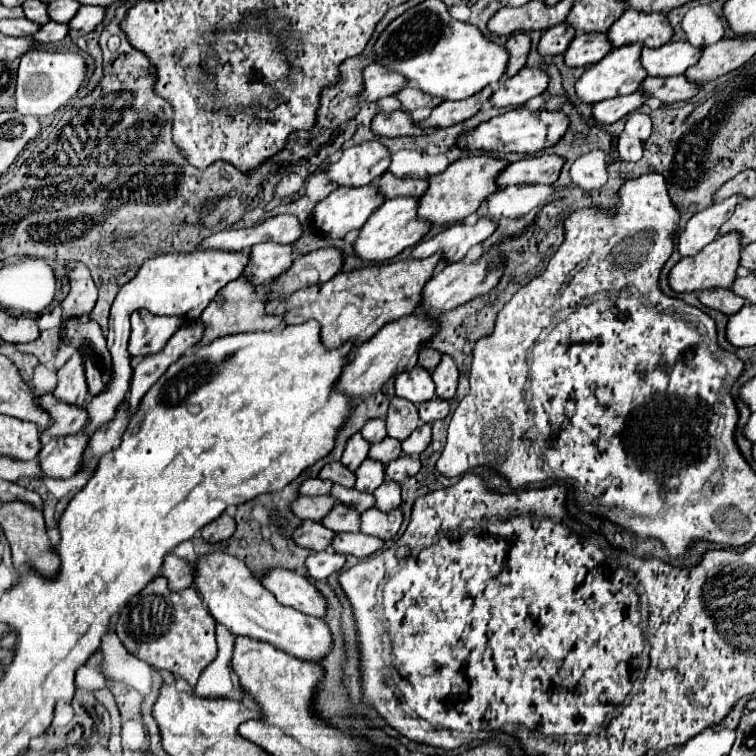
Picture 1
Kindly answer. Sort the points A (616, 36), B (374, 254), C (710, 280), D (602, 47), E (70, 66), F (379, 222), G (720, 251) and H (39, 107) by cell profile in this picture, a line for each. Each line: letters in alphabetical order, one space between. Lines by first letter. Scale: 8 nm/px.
A
B F
C G
D
E H

